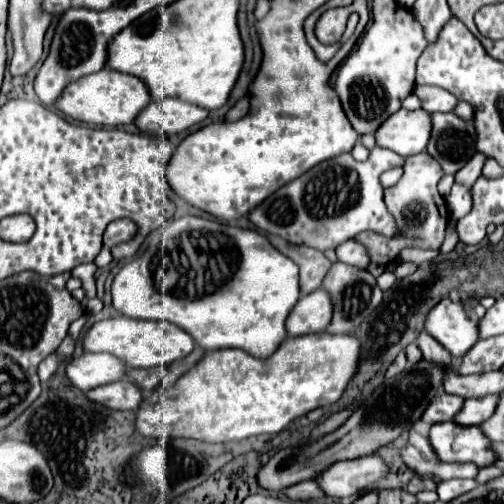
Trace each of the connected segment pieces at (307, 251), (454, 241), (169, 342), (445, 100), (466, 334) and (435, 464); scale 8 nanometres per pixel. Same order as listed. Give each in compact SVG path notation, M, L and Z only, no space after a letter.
M270 235L270 241L278 251L282 251L284 255L292 257L294 263L298 263L302 295L308 295L322 285L328 269L332 267L332 263L326 259L322 251L304 247L304 245L290 245L290 243L284 243L284 239L276 239L272 235Z
M448 225L446 227L446 239L444 239L444 243L442 243L442 253L450 253L456 245L458 245L458 233L456 233L456 227L452 227L452 225Z
M112 317L104 319L92 325L92 329L86 333L84 351L94 353L112 353L126 361L128 367L158 367L174 363L194 349L194 339L168 321L140 321L140 319L128 319L128 317Z
M424 85L424 87L416 87L414 89L416 95L422 101L422 109L426 109L428 113L438 113L438 111L454 111L458 99L444 91L442 87L432 87L432 85Z
M442 299L426 319L426 331L460 361L480 339L478 319L464 311L462 303Z
M412 431L408 443L400 449L406 465L418 475L432 475L434 479L476 479L478 467L474 463L444 463L436 457L428 437Z

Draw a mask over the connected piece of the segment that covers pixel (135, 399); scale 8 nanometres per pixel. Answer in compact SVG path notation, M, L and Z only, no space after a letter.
M120 379L116 383L108 383L96 389L90 389L88 399L102 403L106 407L126 411L126 409L138 409L142 401L142 389L132 383L132 379Z

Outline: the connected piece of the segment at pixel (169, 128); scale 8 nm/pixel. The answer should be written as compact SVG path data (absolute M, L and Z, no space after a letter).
M164 99L164 101L150 101L150 105L144 107L144 111L136 117L136 125L144 133L156 133L156 129L162 135L170 133L182 133L188 127L204 121L208 117L208 111L180 101L180 99Z

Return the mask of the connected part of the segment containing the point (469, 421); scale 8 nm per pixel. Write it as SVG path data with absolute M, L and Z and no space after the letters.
M488 395L488 397L480 397L480 399L466 399L464 411L460 411L460 415L456 415L454 421L460 425L480 425L494 415L498 399L500 399L498 395Z

